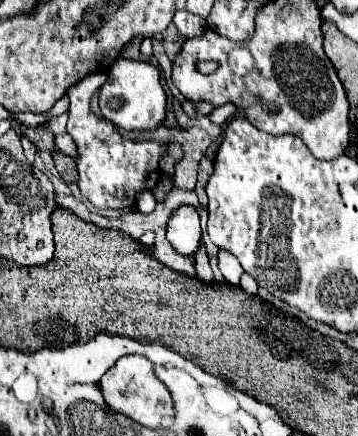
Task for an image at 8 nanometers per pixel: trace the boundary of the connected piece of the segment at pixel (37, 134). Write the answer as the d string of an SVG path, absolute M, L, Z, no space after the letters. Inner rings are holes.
M25 127L23 135L29 137L41 151L49 151L49 153L59 153L55 149L55 135L47 129L47 127Z

